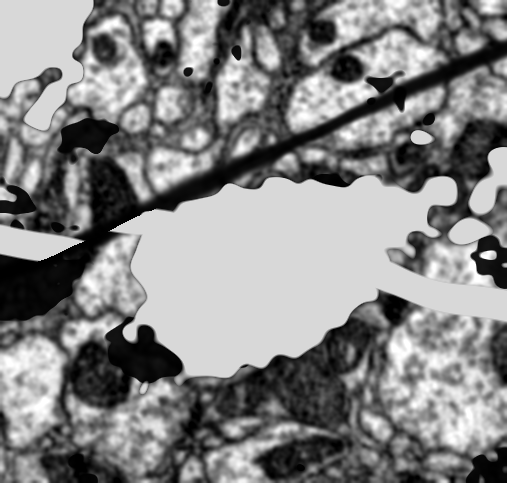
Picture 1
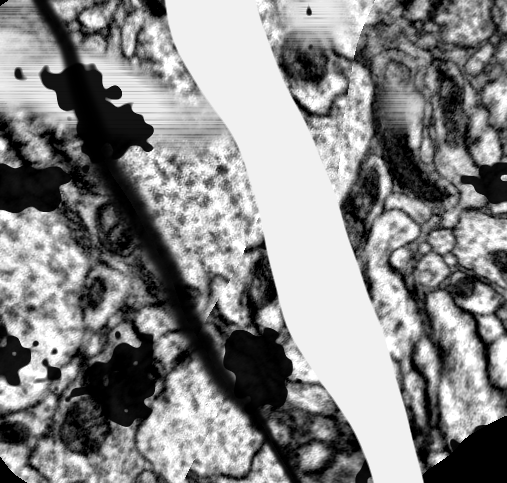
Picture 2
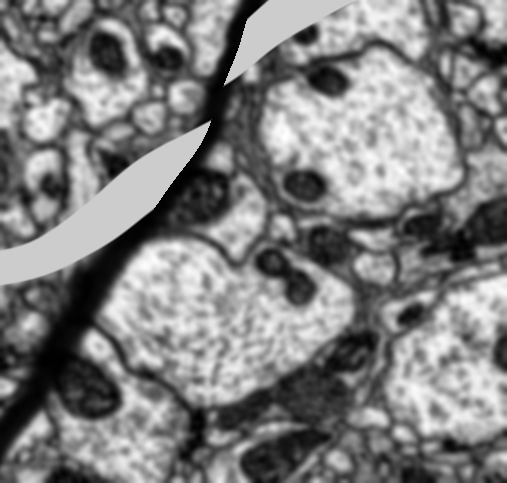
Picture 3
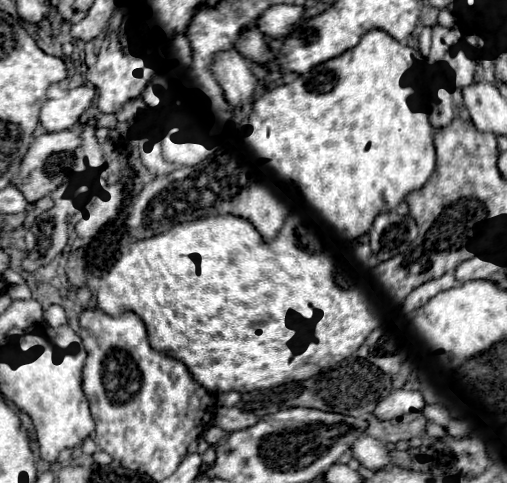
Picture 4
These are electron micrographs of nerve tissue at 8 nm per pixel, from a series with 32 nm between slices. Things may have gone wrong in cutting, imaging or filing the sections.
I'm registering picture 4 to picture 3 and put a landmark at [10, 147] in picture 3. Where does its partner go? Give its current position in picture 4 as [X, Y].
[22, 135]

